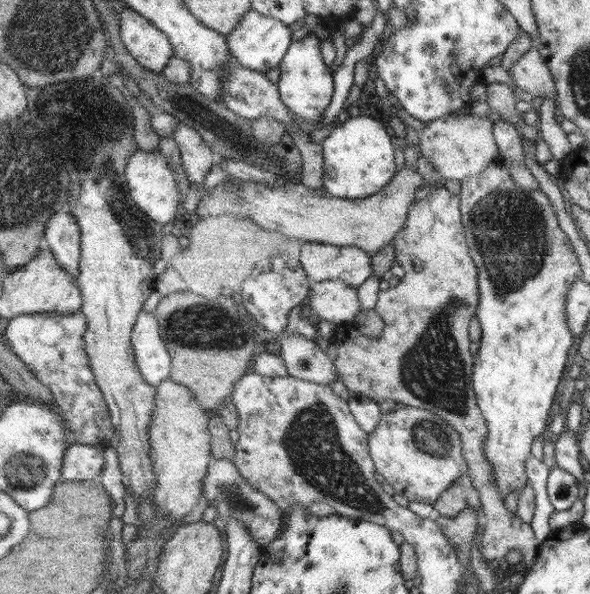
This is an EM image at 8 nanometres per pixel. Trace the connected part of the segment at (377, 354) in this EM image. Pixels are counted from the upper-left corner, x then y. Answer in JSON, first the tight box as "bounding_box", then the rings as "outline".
{"bounding_box":[331,187,540,571],"outline":[[[431,187],[429,193],[423,198],[417,198],[412,202],[410,208],[408,208],[407,220],[404,227],[394,236],[392,240],[392,246],[394,247],[394,261],[396,261],[399,267],[402,267],[404,271],[403,277],[401,277],[394,287],[389,287],[386,290],[381,290],[377,294],[376,304],[374,309],[383,320],[384,328],[383,331],[377,337],[367,337],[365,334],[360,332],[360,329],[355,325],[354,322],[350,324],[340,324],[336,326],[334,334],[331,337],[331,342],[336,346],[337,359],[335,362],[335,369],[337,369],[339,378],[341,379],[343,385],[345,385],[353,395],[358,395],[360,397],[365,397],[366,399],[372,400],[375,404],[381,401],[391,401],[393,403],[398,403],[399,405],[415,407],[418,409],[423,409],[438,415],[443,421],[445,421],[457,435],[459,435],[459,441],[461,441],[461,457],[465,460],[467,466],[467,473],[470,477],[470,484],[473,489],[477,491],[477,496],[479,496],[479,504],[481,505],[479,512],[485,517],[485,523],[483,523],[482,530],[479,530],[481,534],[477,537],[475,542],[475,555],[478,560],[485,561],[489,564],[494,562],[501,563],[503,557],[507,551],[511,549],[516,549],[521,553],[522,560],[524,563],[525,571],[530,568],[530,565],[535,561],[536,553],[538,552],[538,545],[540,544],[535,538],[530,524],[523,523],[517,516],[512,516],[511,512],[505,509],[504,501],[499,497],[497,493],[498,489],[494,482],[494,473],[492,472],[492,467],[490,461],[482,454],[481,445],[487,436],[487,431],[485,431],[485,421],[481,412],[479,411],[474,393],[472,391],[471,385],[471,355],[469,354],[468,345],[468,325],[471,319],[474,317],[475,308],[478,304],[478,291],[477,283],[477,273],[475,273],[474,261],[469,259],[469,254],[467,253],[467,246],[465,245],[465,240],[463,237],[463,226],[460,220],[460,211],[458,206],[458,195],[451,194],[446,188],[435,188]]]}

